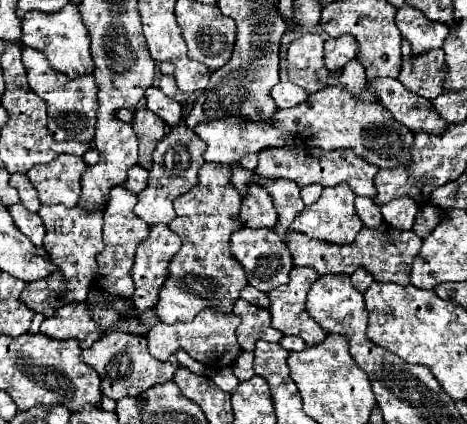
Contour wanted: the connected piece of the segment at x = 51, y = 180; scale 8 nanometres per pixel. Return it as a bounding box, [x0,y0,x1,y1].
[28,154,88,206]

